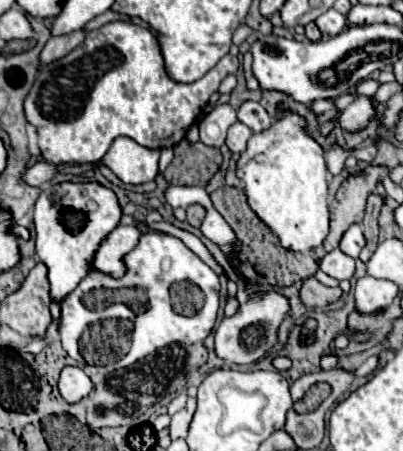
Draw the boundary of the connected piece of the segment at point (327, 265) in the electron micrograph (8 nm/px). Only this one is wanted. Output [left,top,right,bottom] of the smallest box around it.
[320,248,354,280]

